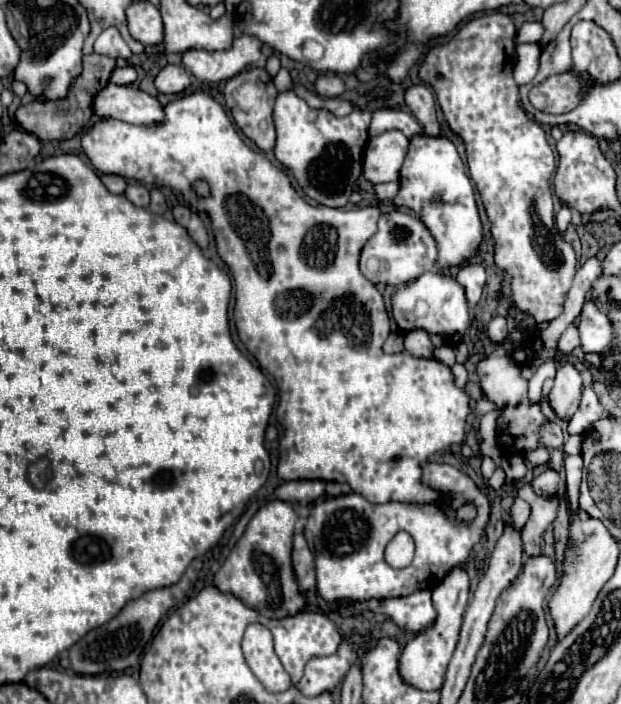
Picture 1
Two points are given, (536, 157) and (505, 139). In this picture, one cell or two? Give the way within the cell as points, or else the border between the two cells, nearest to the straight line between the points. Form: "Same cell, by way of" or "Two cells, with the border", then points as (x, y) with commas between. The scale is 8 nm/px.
Same cell, by way of (512, 147)

